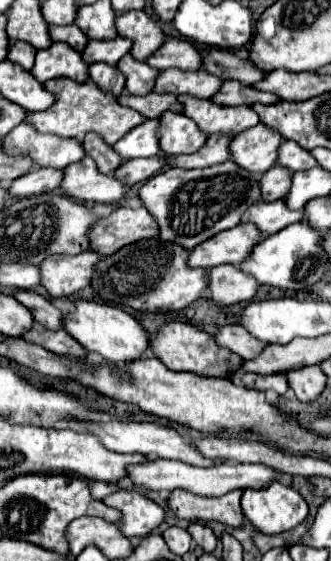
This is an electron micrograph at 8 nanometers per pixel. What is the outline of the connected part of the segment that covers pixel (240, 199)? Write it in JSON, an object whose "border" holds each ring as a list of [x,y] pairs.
{"border":[[[229,160],[201,170],[165,168],[141,186],[139,196],[143,206],[157,218],[159,236],[193,250],[211,236],[237,226],[243,212],[261,200],[261,190],[259,174],[251,174],[249,170],[243,170],[241,166],[235,166],[233,160]]]}

